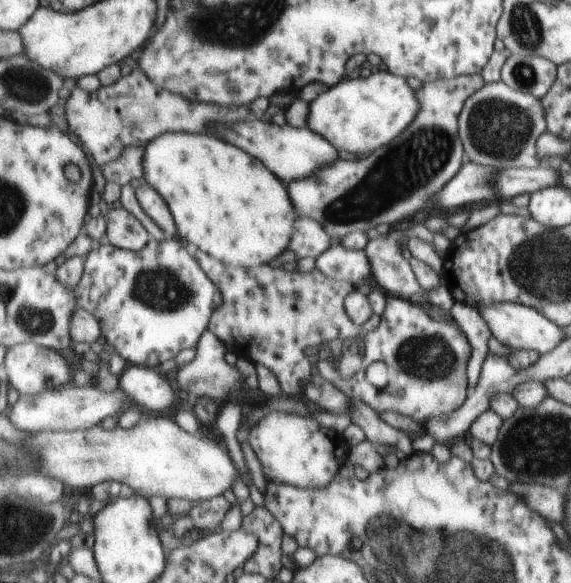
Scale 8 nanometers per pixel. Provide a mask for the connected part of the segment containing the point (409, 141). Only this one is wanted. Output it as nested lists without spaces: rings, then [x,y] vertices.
[[[481,74],[471,76],[459,75],[450,79],[439,79],[433,82],[422,82],[413,96],[419,102],[419,112],[413,122],[391,142],[368,155],[359,156],[356,160],[337,158],[327,167],[319,169],[315,176],[307,176],[307,180],[295,180],[287,184],[289,197],[299,218],[311,218],[321,224],[329,238],[343,238],[348,234],[371,230],[379,224],[393,227],[395,222],[403,220],[423,210],[429,198],[446,186],[462,167],[465,153],[462,141],[458,136],[458,119],[467,99],[479,90],[485,83]]]

